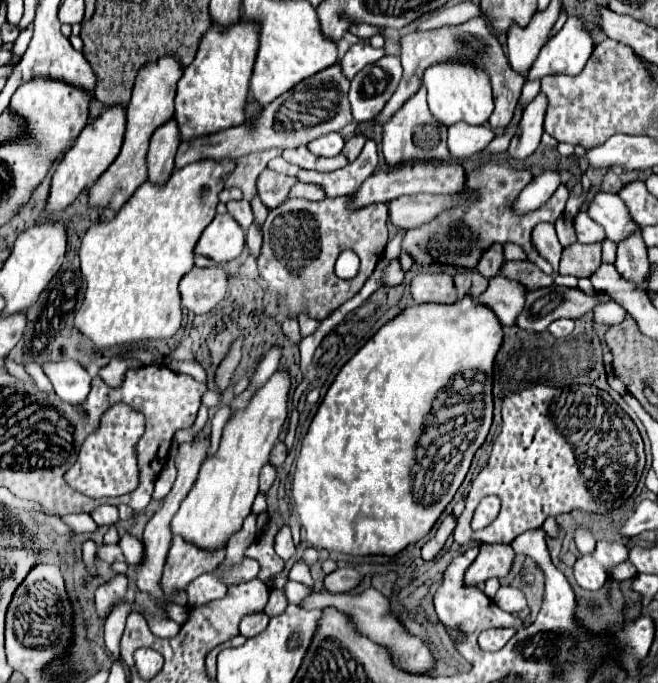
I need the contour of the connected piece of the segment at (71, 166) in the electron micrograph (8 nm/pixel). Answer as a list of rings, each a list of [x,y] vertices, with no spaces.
[[[111,107],[109,111],[101,113],[93,123],[89,123],[81,131],[75,145],[63,155],[63,159],[59,161],[59,165],[51,177],[49,197],[45,203],[47,213],[57,213],[57,211],[67,209],[83,189],[87,189],[91,183],[95,183],[99,179],[99,175],[103,175],[103,171],[119,155],[119,149],[123,143],[123,133],[125,133],[125,107]]]

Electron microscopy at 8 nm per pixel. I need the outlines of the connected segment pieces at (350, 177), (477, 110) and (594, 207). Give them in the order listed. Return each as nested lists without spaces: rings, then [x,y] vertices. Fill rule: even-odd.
[[[367,139],[361,155],[351,161],[349,165],[345,165],[343,169],[335,169],[331,173],[315,173],[309,169],[301,169],[297,173],[299,181],[305,183],[319,183],[325,187],[325,193],[329,197],[339,197],[339,195],[349,195],[355,193],[355,189],[359,189],[359,185],[363,185],[363,181],[367,177],[371,177],[371,173],[377,167],[377,141],[375,139]]]
[[[467,63],[431,65],[423,75],[423,85],[427,89],[431,115],[447,127],[457,121],[465,121],[469,125],[483,125],[493,113],[493,95],[489,87],[489,77],[485,71],[473,65],[467,65]]]
[[[607,191],[595,193],[595,197],[589,201],[587,213],[595,223],[599,223],[605,229],[607,239],[615,243],[625,239],[635,229],[635,223],[625,203],[615,193],[607,193]]]

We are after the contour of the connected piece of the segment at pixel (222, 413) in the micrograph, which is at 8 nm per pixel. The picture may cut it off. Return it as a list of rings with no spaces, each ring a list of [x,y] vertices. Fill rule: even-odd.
[[[230,401],[224,402],[211,420],[210,447],[206,458],[213,456],[218,450],[222,430],[232,414],[229,403]]]

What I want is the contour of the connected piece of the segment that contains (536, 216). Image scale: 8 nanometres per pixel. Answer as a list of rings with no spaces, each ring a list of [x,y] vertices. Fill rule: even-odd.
[[[487,163],[481,165],[477,171],[467,171],[467,189],[477,189],[479,199],[467,205],[453,207],[451,211],[441,213],[437,219],[433,219],[427,225],[421,225],[417,229],[409,229],[405,239],[403,239],[403,249],[423,265],[429,263],[449,263],[449,265],[459,265],[459,267],[469,267],[475,269],[481,253],[491,245],[491,243],[517,243],[523,247],[525,255],[529,261],[533,261],[543,273],[555,275],[552,266],[533,249],[531,245],[531,229],[537,223],[543,221],[555,221],[557,215],[563,213],[569,191],[567,189],[557,189],[551,199],[539,207],[537,211],[529,215],[515,215],[511,211],[511,203],[519,195],[519,191],[533,179],[531,169],[509,169],[499,163]]]

